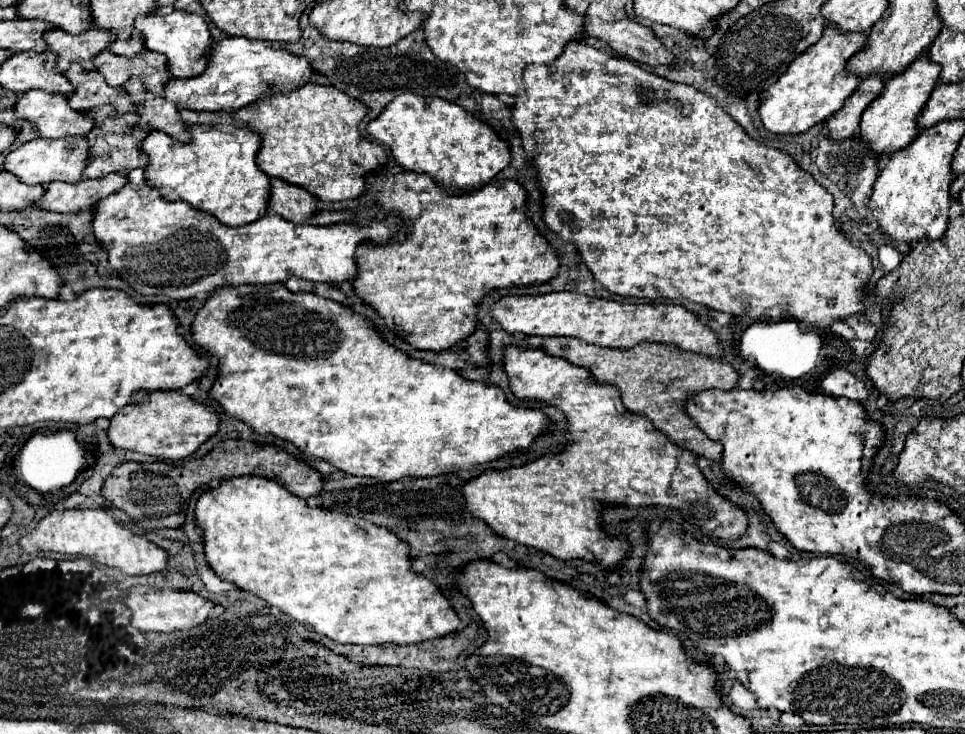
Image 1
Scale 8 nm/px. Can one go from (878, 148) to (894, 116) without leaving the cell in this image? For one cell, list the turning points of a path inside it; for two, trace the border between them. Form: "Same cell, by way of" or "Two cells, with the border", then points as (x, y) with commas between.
Same cell, by way of (891, 130)

